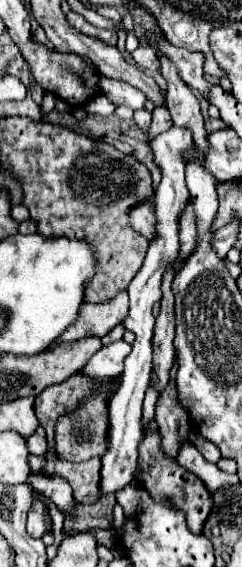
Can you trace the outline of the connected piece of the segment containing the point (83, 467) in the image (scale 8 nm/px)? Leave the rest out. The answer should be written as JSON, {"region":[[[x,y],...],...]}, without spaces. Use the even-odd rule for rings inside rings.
{"region":[[[47,446],[45,466],[43,466],[41,474],[59,476],[59,478],[67,480],[69,486],[73,488],[73,496],[77,502],[95,504],[101,496],[101,492],[99,492],[99,468],[101,468],[99,458],[91,458],[91,460],[81,462],[81,464],[61,462],[53,454],[53,446]]]}

